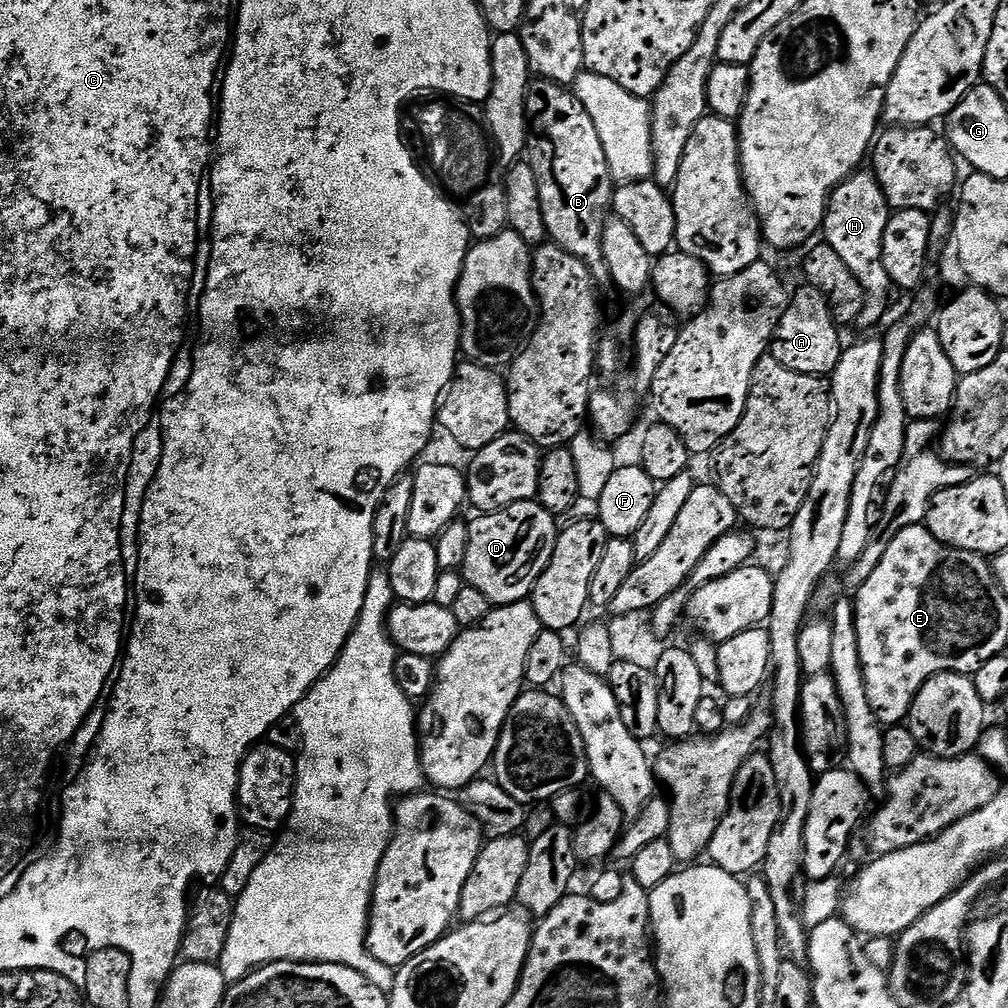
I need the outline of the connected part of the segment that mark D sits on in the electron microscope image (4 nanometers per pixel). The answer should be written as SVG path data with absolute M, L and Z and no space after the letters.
M527 500L504 508L501 512L480 514L475 518L477 520L471 521L468 529L468 549L466 550L466 562L462 569L465 581L471 587L482 590L482 594L486 594L486 598L496 606L528 600L542 570L546 570L546 566L554 554L558 535L557 517L544 509L536 500Z

